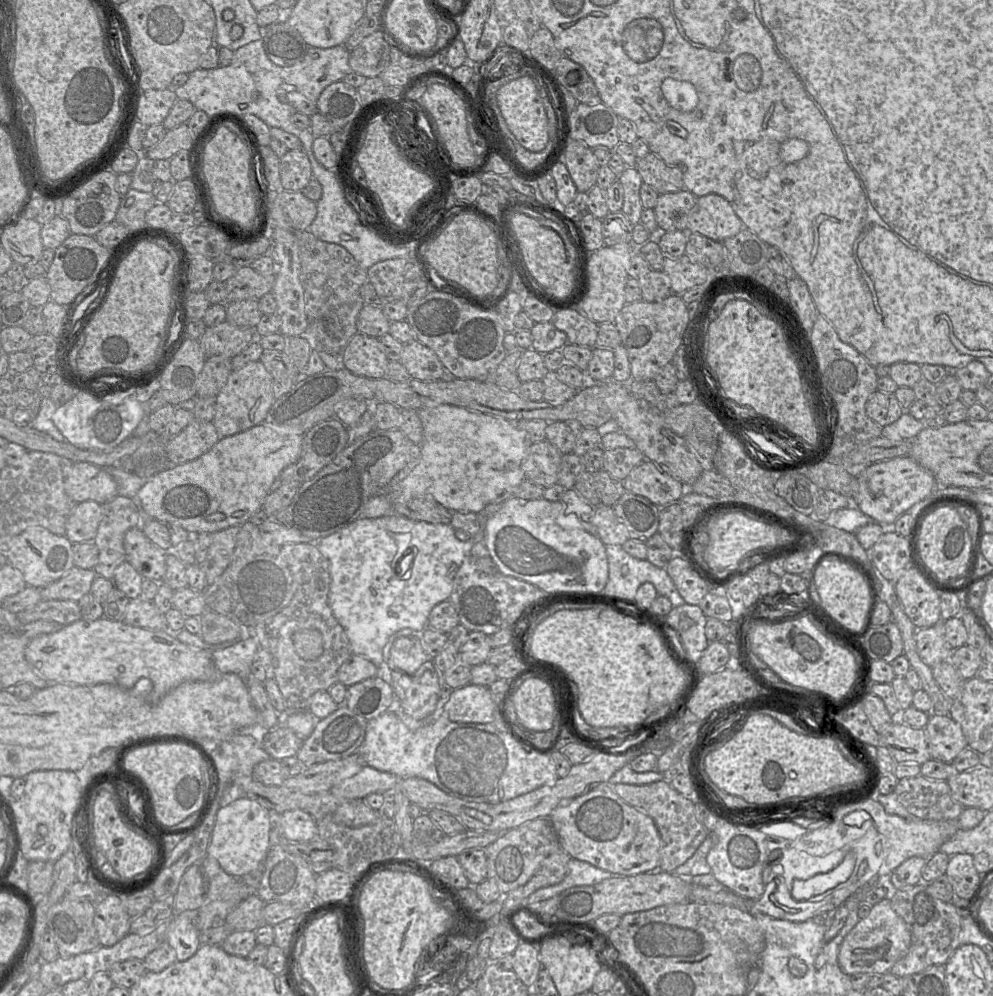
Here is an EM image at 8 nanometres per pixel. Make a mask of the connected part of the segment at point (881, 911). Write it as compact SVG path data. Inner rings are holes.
M885 898L871 907L866 918L860 919L844 938L838 953L838 964L847 975L865 973L881 975L890 972L893 965L909 951L911 934L905 922Z

